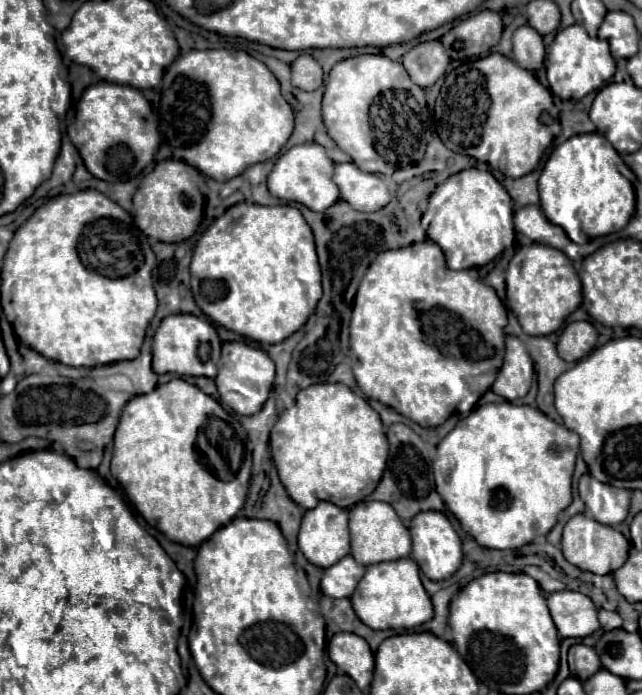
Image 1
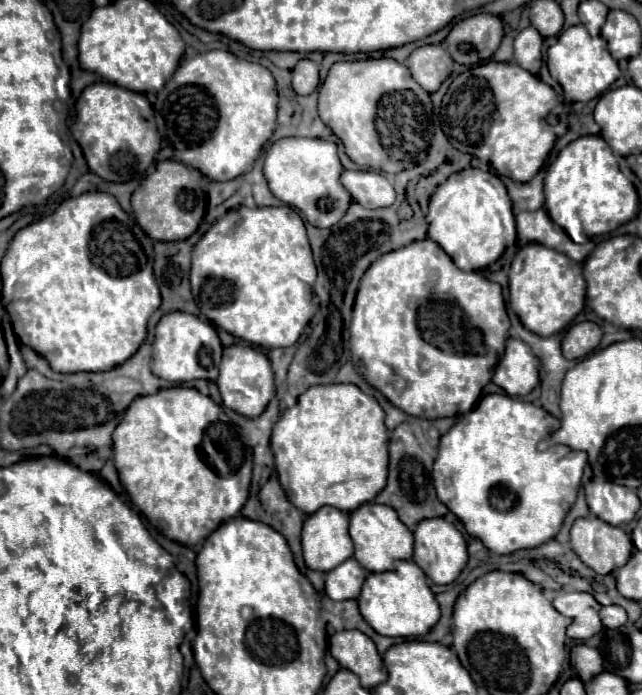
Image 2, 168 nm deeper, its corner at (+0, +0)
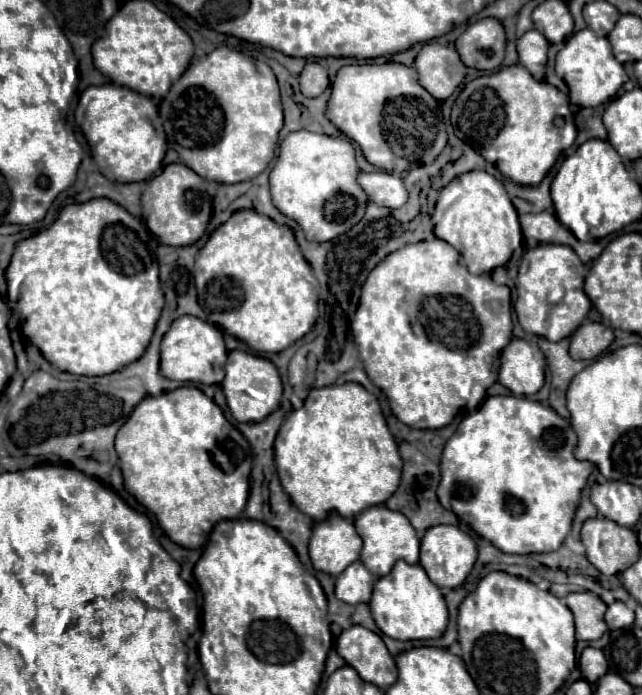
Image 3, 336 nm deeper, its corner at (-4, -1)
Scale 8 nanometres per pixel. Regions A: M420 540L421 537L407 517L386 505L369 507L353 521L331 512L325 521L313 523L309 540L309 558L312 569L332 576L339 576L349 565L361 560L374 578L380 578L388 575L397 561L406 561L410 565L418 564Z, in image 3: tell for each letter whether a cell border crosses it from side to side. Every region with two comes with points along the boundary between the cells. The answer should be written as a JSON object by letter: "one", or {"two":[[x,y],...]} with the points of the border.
{"A":{"two":[[353,521],[354,528],[362,541],[359,550],[360,559]]}}

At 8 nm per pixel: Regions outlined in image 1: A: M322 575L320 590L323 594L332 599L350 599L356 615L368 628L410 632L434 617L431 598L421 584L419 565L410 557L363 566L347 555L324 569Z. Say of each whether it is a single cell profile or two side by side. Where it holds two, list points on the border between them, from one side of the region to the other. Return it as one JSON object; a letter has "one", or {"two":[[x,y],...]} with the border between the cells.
{"A":{"two":[[366,566],[358,582],[350,598]]}}

